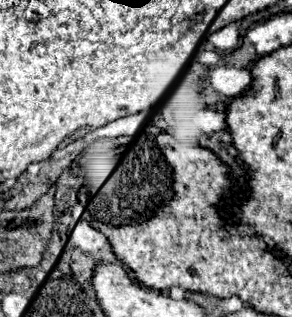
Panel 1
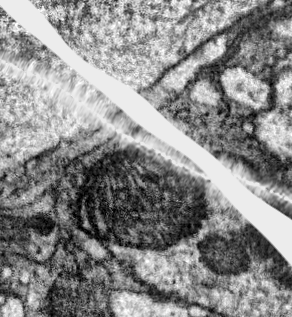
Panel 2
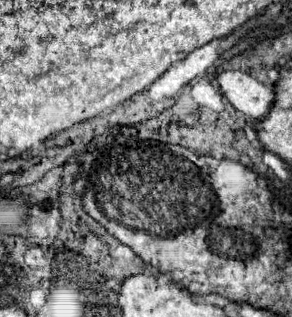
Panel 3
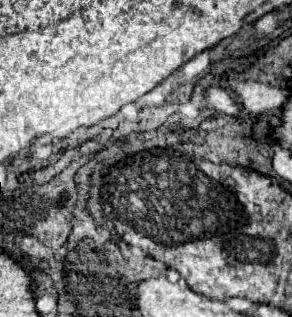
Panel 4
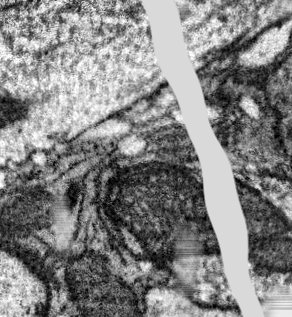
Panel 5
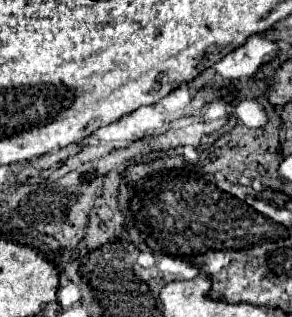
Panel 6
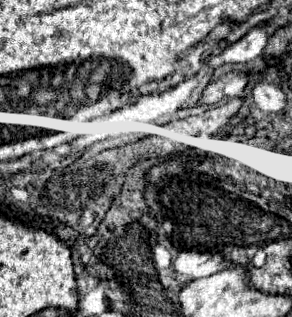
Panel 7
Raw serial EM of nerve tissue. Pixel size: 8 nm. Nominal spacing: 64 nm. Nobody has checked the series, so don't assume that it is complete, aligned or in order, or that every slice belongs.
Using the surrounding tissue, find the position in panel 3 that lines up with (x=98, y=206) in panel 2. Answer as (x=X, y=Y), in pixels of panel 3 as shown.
(x=95, y=189)

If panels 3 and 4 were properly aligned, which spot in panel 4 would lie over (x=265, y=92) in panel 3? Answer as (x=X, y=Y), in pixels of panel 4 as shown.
(x=267, y=91)

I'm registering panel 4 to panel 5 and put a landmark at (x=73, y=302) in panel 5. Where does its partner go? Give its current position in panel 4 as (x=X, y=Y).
(x=76, y=296)

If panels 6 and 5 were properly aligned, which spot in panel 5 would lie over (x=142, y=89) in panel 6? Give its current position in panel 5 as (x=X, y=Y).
(x=126, y=94)

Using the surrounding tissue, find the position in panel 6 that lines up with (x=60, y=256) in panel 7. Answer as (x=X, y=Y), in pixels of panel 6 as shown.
(x=48, y=263)

